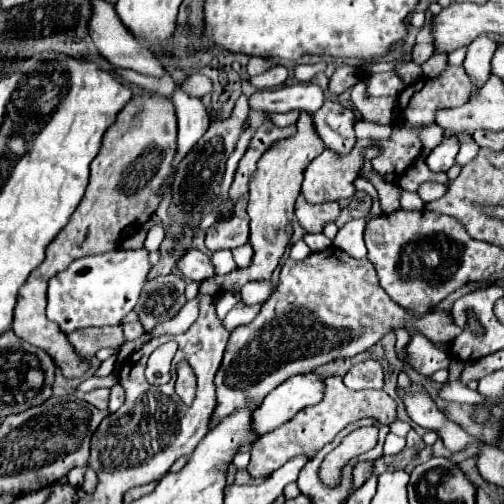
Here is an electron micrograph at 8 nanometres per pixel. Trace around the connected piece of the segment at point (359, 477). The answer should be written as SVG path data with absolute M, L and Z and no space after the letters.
M364 461L364 463L358 463L354 467L354 487L358 489L372 473L372 461Z

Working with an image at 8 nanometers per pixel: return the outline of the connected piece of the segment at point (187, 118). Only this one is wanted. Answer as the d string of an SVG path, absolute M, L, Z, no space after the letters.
M180 89L174 93L172 99L178 109L178 113L176 113L176 117L178 117L178 151L174 157L174 169L176 169L178 163L188 155L190 147L194 147L194 143L198 143L198 139L208 131L210 117L200 99L188 97Z

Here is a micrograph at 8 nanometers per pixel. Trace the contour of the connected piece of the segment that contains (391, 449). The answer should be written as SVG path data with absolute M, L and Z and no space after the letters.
M389 433L386 437L383 451L384 455L395 455L402 451L406 446L406 439L399 437L393 433Z

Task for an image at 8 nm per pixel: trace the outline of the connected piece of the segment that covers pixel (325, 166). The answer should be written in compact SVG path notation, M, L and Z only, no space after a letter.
M358 139L354 149L348 155L338 155L330 149L324 149L322 155L318 155L304 173L304 183L302 183L302 195L306 197L308 203L326 203L326 201L338 201L338 199L348 199L356 195L354 181L362 173L362 149L372 145L372 139Z

